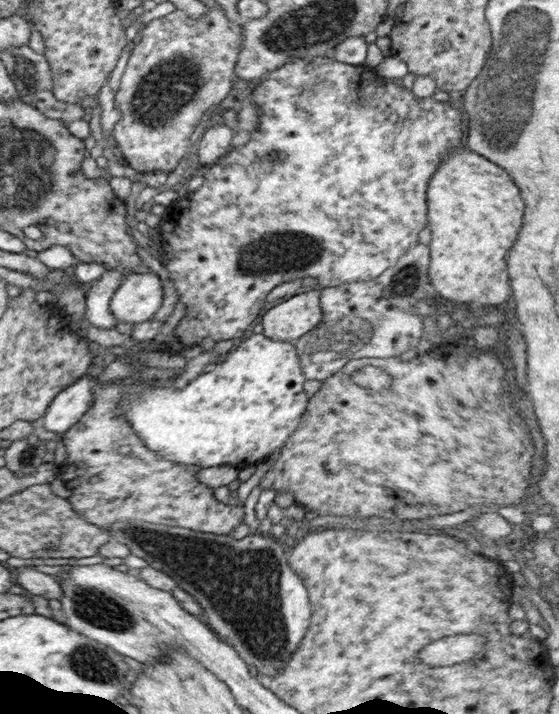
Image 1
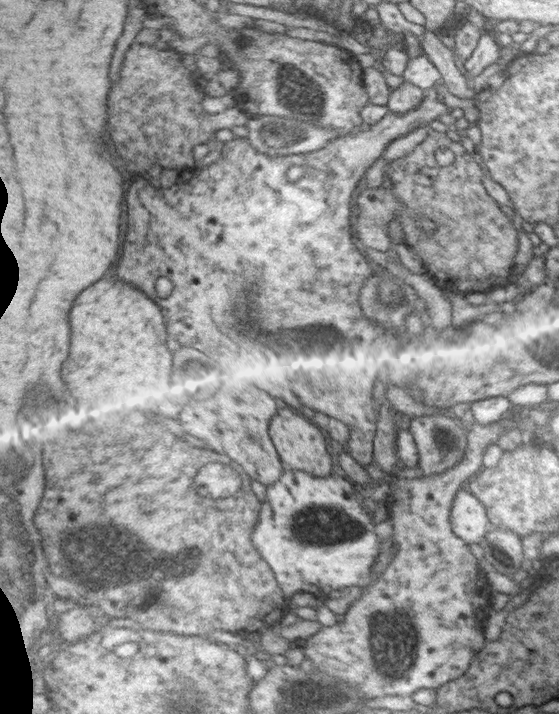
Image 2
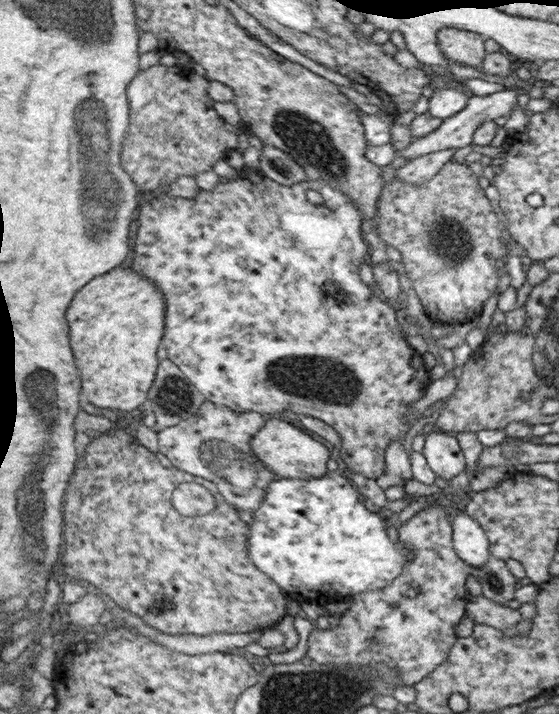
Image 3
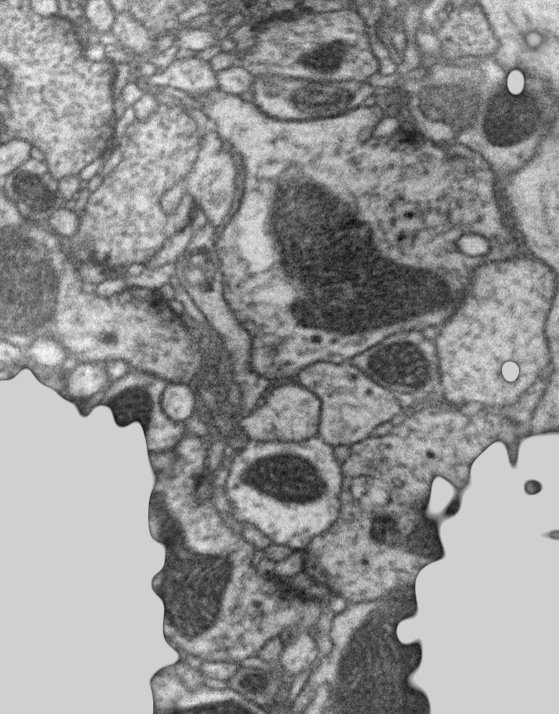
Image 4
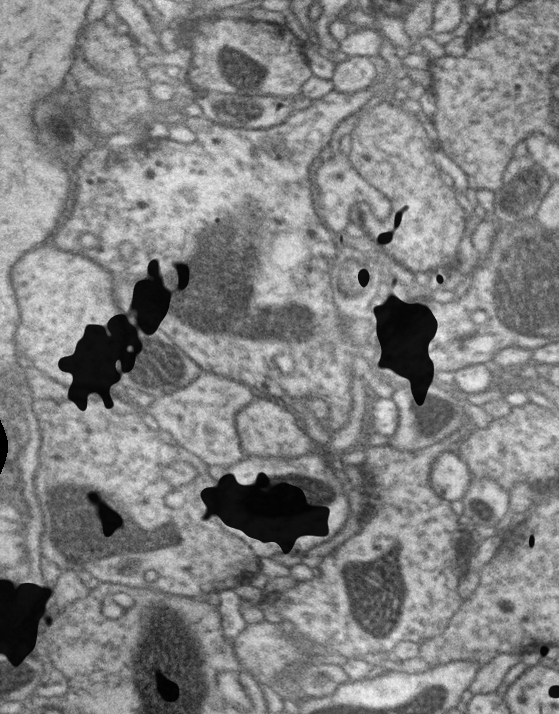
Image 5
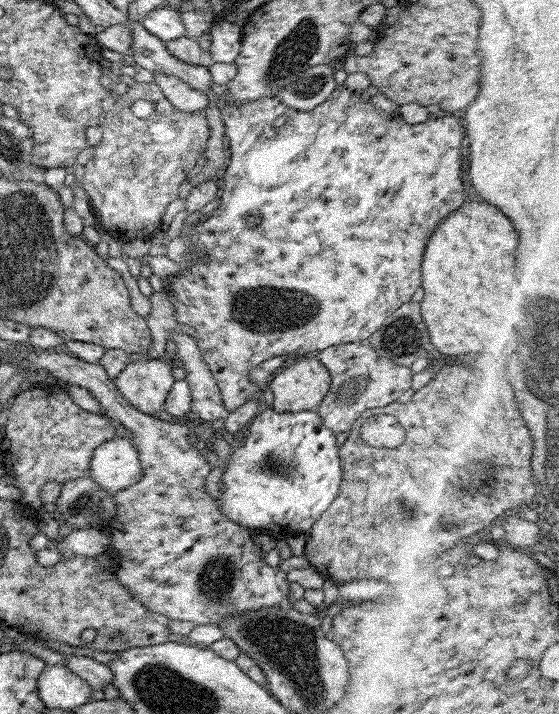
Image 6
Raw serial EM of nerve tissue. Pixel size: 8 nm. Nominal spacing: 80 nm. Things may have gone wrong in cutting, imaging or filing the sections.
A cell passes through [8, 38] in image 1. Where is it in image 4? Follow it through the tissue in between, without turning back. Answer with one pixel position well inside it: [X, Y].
[5, 160]

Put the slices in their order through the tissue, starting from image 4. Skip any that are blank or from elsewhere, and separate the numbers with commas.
4, 5, 2, 6, 3, 1

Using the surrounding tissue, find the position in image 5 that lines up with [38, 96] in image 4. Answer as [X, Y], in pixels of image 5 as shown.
[516, 92]

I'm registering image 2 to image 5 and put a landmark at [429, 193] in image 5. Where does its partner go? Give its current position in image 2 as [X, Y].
[484, 219]

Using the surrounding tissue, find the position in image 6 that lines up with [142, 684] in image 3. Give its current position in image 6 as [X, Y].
[471, 603]

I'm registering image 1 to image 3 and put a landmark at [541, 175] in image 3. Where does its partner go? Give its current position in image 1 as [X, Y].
[88, 26]

